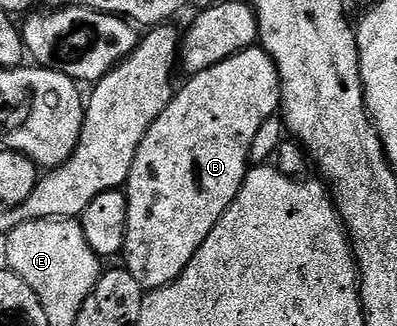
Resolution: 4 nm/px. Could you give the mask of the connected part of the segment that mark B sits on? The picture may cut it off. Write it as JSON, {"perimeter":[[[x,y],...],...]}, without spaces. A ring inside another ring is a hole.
{"perimeter":[[[258,45],[237,52],[237,56],[231,56],[229,60],[221,60],[221,64],[217,64],[200,74],[190,75],[186,80],[188,82],[184,86],[180,85],[176,89],[175,97],[171,99],[171,106],[165,108],[165,112],[161,112],[161,116],[157,116],[157,120],[141,140],[141,144],[137,148],[137,156],[133,160],[133,168],[129,172],[129,180],[125,187],[129,220],[125,228],[125,244],[123,245],[121,261],[123,261],[122,265],[133,276],[133,280],[137,280],[137,284],[141,284],[144,291],[147,292],[167,286],[171,282],[176,282],[181,276],[181,272],[185,272],[185,268],[193,260],[193,256],[197,256],[197,248],[201,248],[201,244],[205,244],[205,240],[209,236],[209,232],[213,232],[217,220],[221,220],[221,216],[225,216],[229,204],[233,204],[236,196],[243,191],[243,181],[247,179],[249,163],[252,161],[252,159],[250,160],[251,145],[254,144],[255,137],[262,132],[263,125],[274,114],[276,117],[277,111],[281,106],[279,73],[275,67],[275,62],[268,56],[266,50]]]}

